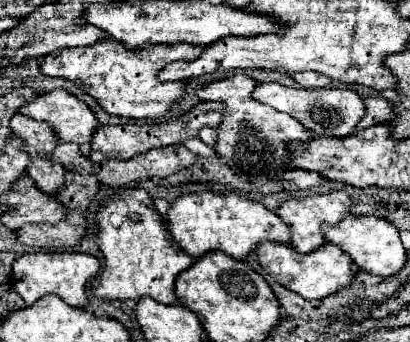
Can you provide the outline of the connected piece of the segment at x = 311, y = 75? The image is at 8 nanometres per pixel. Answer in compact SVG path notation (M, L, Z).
M302 71L302 73L294 73L292 79L300 85L300 87L328 87L332 83L332 79L328 79L326 75L320 75L316 71Z

